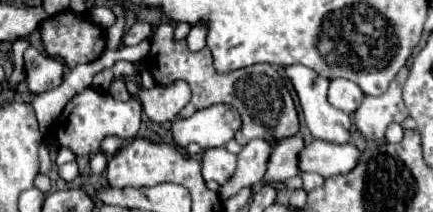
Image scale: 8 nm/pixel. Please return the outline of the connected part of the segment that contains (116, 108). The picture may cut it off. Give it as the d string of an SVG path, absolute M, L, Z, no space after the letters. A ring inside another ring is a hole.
M89 88L81 94L75 94L57 122L49 128L49 136L57 148L69 148L75 156L85 156L85 154L95 154L99 152L99 144L105 136L115 134L125 140L133 140L139 132L141 126L141 104L137 98L131 98L129 102L119 102L115 100L109 92L99 92L95 88Z

